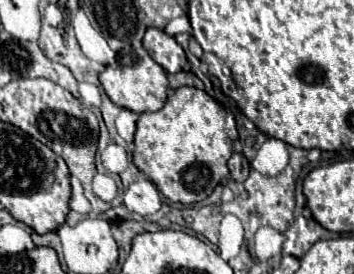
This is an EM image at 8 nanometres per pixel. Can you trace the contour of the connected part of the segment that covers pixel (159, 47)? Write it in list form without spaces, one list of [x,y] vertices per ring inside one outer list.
[[[150,27],[144,35],[144,49],[148,55],[166,71],[166,73],[178,73],[184,71],[188,65],[188,59],[184,55],[184,49],[176,43],[174,37],[166,35],[160,29]]]

